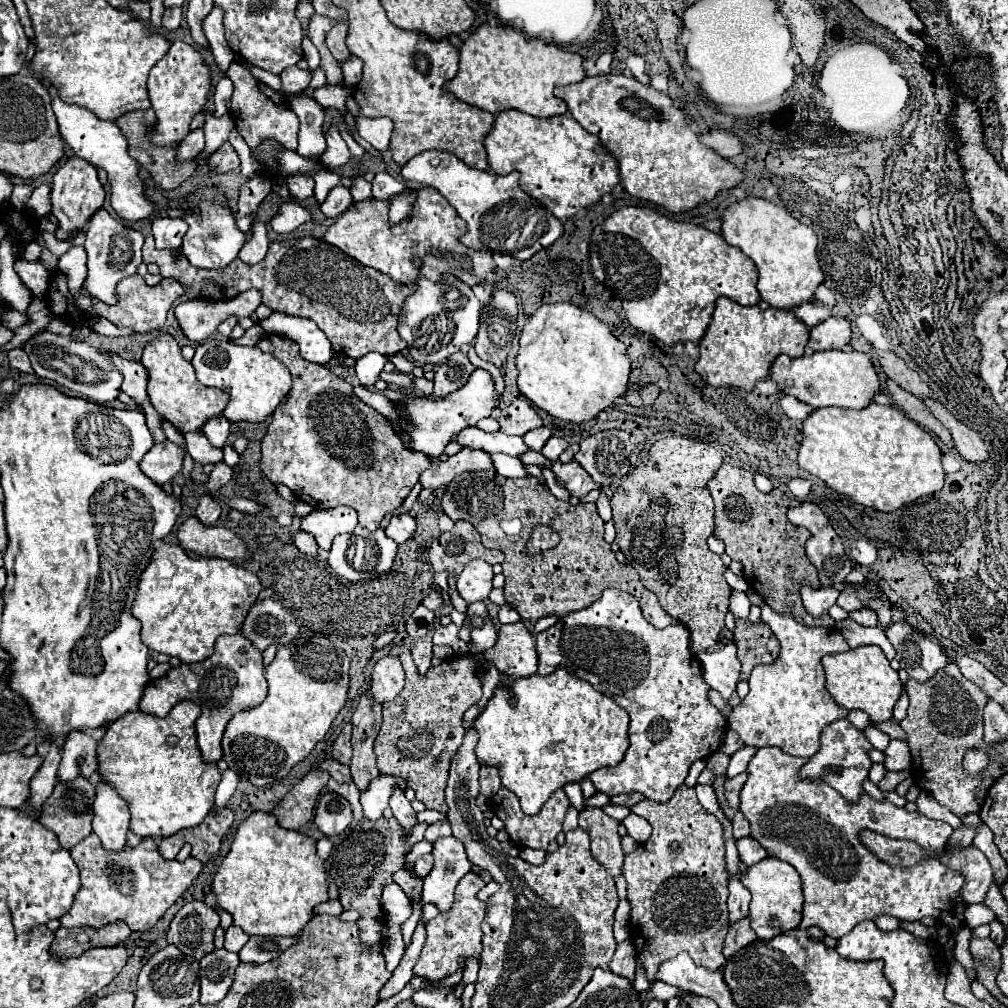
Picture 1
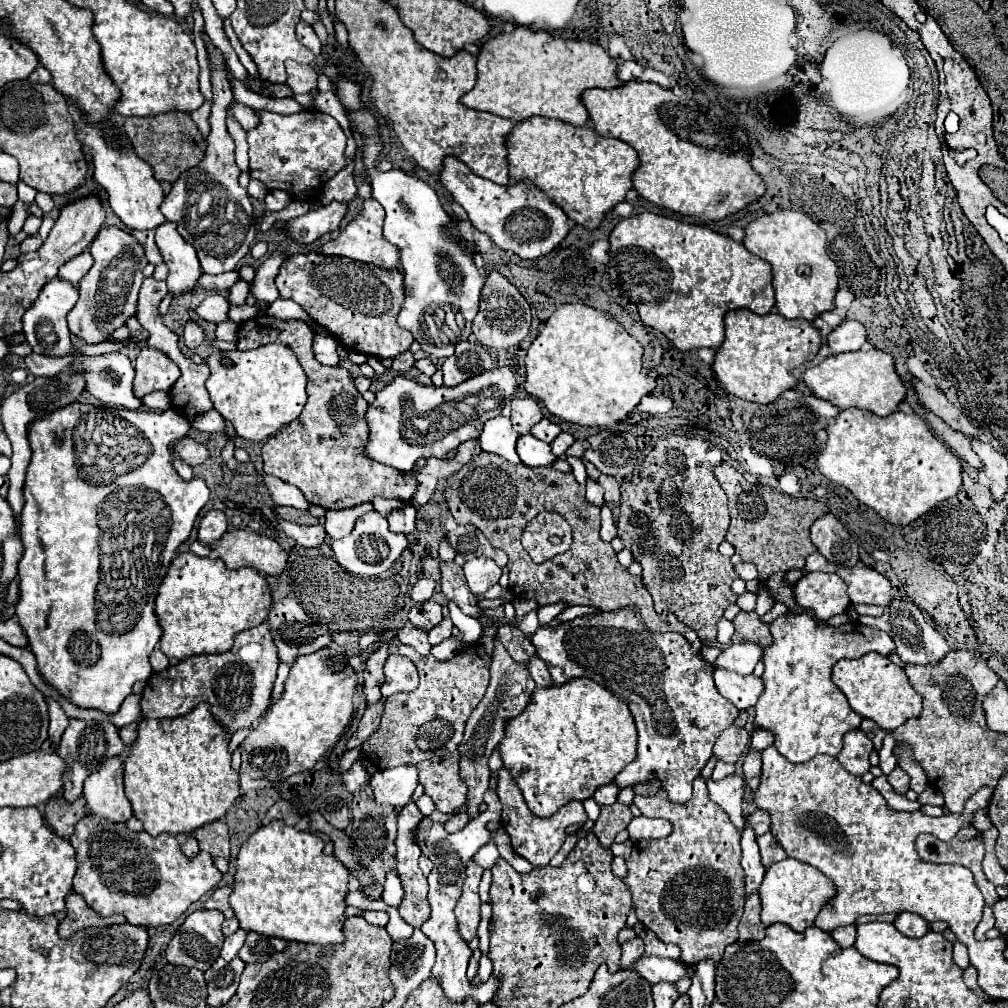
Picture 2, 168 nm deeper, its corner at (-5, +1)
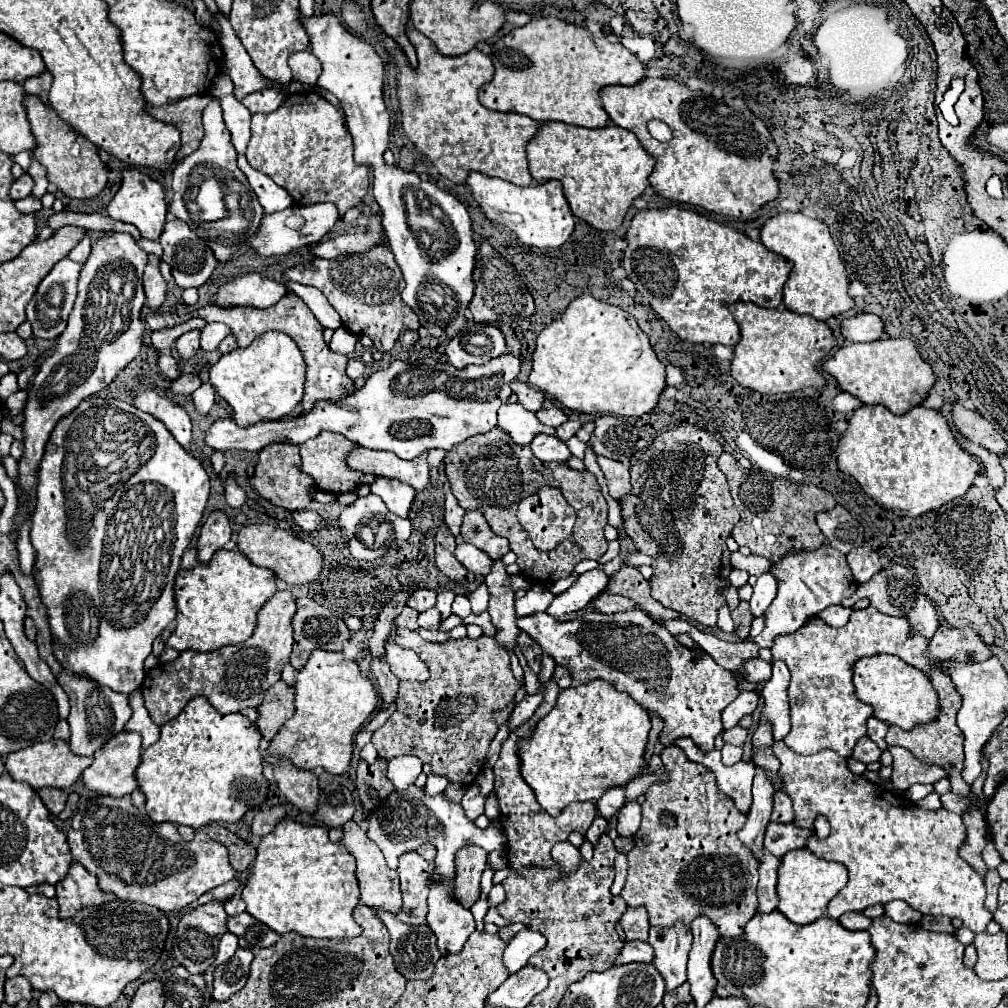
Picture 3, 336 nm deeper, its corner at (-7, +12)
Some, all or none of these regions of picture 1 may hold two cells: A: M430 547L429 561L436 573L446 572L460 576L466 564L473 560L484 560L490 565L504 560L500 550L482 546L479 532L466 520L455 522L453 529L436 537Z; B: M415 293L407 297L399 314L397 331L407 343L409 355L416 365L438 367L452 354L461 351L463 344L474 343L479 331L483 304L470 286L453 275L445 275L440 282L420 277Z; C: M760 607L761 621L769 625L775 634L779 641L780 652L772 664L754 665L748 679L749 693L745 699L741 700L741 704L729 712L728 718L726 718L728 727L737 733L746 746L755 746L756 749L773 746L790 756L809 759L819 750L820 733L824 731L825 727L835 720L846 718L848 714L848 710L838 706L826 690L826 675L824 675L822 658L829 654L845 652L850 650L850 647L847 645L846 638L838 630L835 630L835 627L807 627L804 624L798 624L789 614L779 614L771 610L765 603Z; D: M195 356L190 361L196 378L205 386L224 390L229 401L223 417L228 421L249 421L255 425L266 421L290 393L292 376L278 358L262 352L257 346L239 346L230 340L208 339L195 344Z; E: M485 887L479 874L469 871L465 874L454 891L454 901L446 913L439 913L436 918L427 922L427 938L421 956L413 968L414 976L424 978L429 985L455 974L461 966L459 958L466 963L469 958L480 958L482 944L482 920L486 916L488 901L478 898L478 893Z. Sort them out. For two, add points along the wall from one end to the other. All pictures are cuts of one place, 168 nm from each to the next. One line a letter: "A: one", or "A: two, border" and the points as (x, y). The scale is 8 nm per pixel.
A: one
B: one
C: one
D: one
E: one

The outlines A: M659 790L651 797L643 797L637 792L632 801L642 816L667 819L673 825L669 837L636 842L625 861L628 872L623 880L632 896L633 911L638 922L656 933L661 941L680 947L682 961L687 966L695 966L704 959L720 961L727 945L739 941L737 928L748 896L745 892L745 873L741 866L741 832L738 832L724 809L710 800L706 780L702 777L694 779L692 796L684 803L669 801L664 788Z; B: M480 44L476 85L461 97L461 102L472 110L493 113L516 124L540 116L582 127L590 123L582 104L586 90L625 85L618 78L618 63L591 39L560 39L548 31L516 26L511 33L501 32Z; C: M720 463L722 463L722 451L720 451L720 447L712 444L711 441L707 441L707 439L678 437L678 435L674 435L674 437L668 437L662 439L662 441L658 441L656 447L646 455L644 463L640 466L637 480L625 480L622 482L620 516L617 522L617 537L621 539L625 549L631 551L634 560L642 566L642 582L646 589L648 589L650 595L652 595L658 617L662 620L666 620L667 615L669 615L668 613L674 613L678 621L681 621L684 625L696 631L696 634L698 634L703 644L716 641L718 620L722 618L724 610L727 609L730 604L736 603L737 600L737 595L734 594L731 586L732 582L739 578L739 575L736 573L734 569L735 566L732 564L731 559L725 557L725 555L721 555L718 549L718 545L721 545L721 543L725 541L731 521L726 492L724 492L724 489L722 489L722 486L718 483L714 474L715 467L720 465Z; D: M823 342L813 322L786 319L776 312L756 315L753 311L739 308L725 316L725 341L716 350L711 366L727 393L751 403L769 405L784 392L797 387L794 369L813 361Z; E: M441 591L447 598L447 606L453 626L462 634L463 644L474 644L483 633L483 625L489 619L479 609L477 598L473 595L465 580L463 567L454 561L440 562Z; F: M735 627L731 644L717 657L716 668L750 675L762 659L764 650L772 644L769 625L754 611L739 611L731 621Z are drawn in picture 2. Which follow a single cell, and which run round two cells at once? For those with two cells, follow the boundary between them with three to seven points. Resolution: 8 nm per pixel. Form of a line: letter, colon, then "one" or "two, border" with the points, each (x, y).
A: one
B: one
C: one
D: one
E: two, border (448, 601), (451, 600), (464, 613), (477, 618), (483, 624)
F: two, border (731, 644), (755, 642), (763, 650)

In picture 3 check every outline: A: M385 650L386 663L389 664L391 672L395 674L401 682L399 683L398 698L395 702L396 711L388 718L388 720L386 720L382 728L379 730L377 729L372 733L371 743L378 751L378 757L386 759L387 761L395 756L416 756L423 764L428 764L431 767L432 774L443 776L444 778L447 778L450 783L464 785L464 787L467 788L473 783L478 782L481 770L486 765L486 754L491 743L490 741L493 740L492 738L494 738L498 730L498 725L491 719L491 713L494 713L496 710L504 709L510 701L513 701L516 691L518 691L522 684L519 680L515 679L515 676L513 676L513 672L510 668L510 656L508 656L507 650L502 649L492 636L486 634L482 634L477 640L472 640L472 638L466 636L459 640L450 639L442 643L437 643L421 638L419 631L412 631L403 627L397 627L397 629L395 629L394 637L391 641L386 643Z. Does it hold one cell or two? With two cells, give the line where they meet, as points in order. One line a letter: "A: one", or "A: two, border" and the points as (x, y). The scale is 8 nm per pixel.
A: two, border (392, 641), (401, 647), (411, 649), (428, 668), (428, 676), (424, 680), (401, 681)

